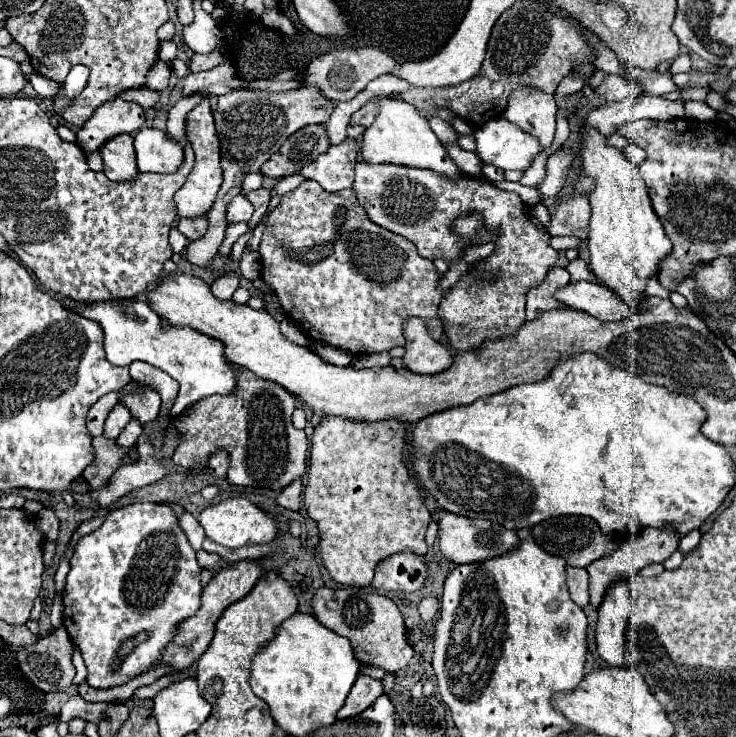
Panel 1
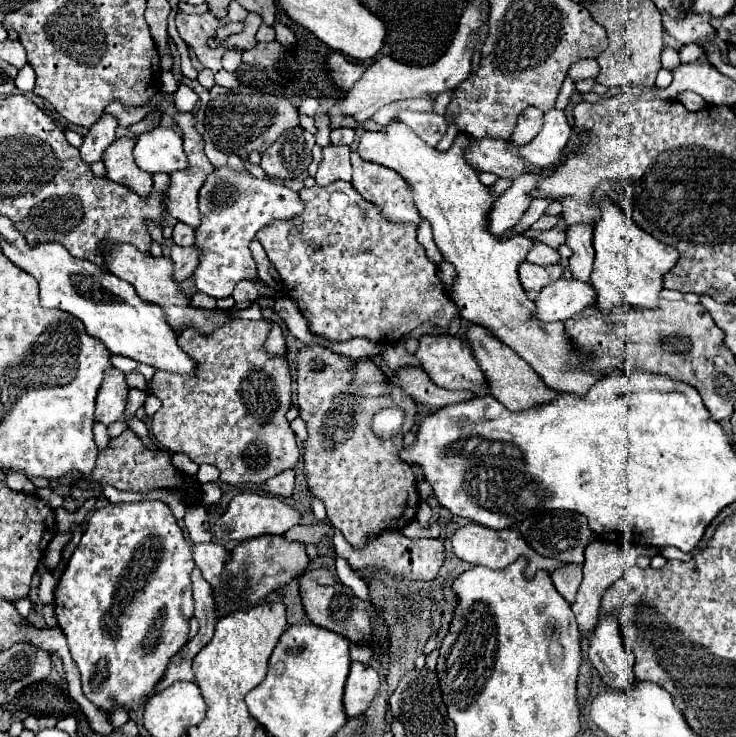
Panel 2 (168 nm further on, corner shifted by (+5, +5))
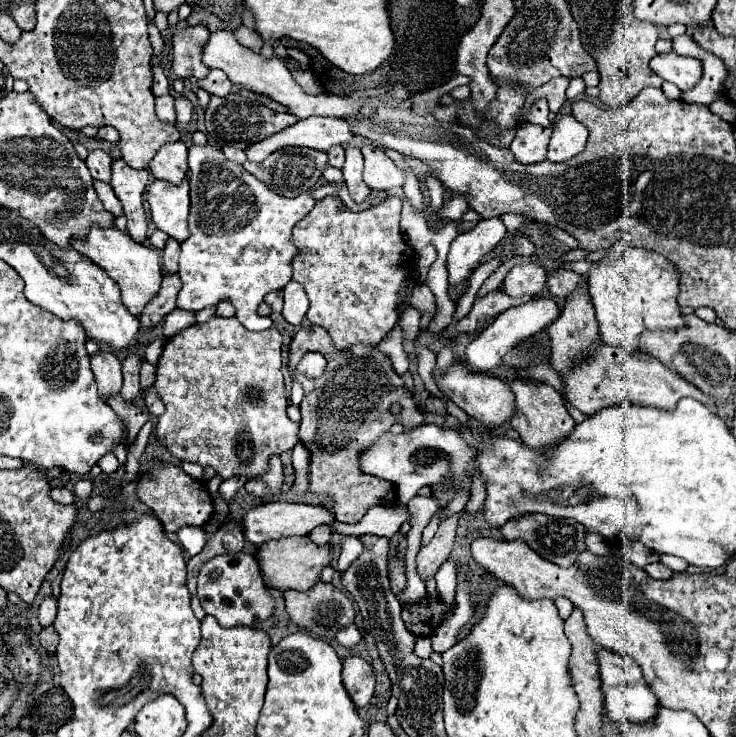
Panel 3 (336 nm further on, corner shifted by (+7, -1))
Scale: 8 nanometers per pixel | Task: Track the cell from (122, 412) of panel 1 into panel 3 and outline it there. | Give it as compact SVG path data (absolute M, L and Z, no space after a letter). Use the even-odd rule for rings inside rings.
M100 348L90 358L90 368L96 376L98 390L104 398L120 392L123 384L122 364L120 364L120 358L114 352L110 352L108 348Z

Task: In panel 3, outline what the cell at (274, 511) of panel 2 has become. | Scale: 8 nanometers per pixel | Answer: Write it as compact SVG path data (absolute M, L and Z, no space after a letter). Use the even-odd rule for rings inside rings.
M270 502L270 504L262 504L250 510L244 516L246 538L256 546L266 544L270 540L288 538L288 536L306 536L316 526L332 524L332 522L334 522L334 516L324 506L312 506L312 504L302 504L302 502Z

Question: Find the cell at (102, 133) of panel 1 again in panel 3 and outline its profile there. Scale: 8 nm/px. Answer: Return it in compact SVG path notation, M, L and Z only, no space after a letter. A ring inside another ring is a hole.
M94 150L94 152L90 152L88 158L86 158L86 166L88 166L90 174L92 174L96 180L110 182L112 158L110 158L104 150Z

